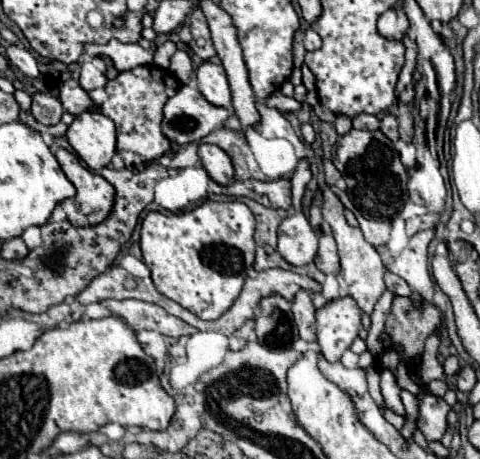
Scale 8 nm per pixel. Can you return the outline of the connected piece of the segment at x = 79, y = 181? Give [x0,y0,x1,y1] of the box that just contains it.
[55,148,115,226]

